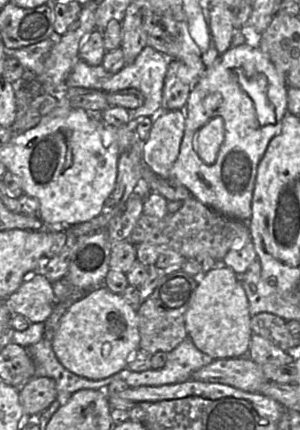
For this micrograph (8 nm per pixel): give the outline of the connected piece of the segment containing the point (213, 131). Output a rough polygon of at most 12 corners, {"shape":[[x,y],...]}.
{"shape":[[211,118],[195,134],[200,159],[213,164],[224,140],[224,120]]}

